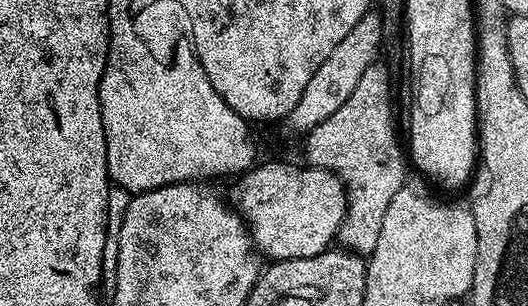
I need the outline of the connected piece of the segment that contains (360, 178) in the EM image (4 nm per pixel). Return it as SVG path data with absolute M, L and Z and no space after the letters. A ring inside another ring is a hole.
M384 63L372 64L367 70L363 70L363 78L359 78L359 86L327 118L327 122L319 122L305 137L305 156L314 168L322 168L328 172L334 172L345 185L345 217L341 223L341 229L337 231L337 240L342 249L355 252L362 258L367 258L375 250L375 242L379 242L379 230L383 227L383 214L387 214L387 206L391 198L400 188L406 187L405 164L407 168L407 156L403 151L403 144L397 141L397 124L393 121L393 92L389 89L389 72L383 66Z

